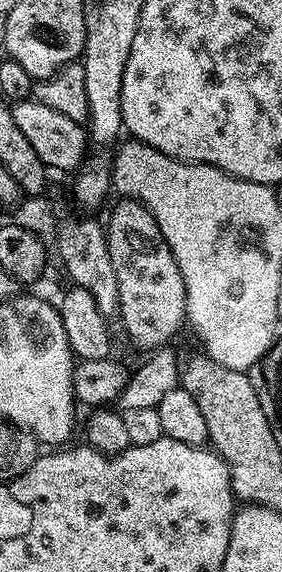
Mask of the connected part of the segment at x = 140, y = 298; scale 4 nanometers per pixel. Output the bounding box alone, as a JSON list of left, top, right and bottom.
[104,198,186,350]

